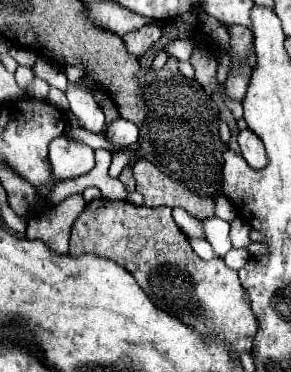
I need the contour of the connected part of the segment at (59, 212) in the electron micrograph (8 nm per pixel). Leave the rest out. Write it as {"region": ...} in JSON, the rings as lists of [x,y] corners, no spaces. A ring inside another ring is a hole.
{"region":[[[80,193],[68,195],[58,205],[50,205],[46,213],[32,217],[28,221],[26,237],[28,239],[40,239],[50,249],[54,249],[58,253],[66,253],[72,221],[84,211],[84,207],[86,207],[86,201]]]}

